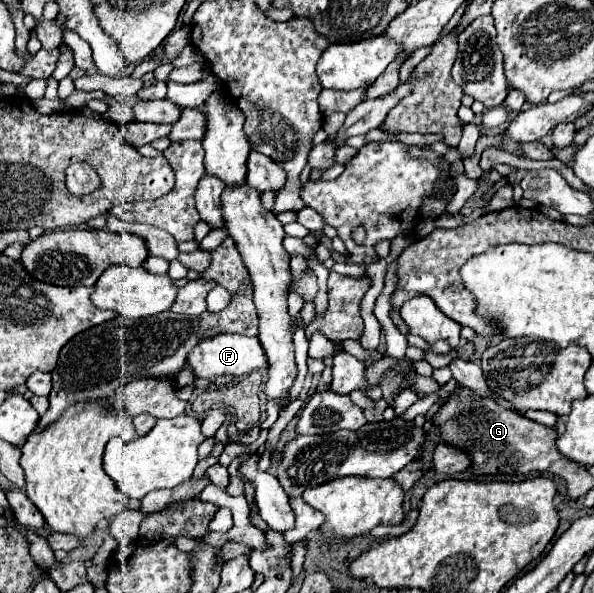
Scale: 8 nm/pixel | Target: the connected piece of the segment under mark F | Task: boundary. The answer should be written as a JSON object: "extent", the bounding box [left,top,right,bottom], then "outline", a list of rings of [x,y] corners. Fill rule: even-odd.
{"extent":[188,335,268,381],"outline":[[[216,335],[212,339],[200,341],[200,345],[196,345],[188,355],[188,363],[192,365],[196,377],[208,381],[214,381],[218,377],[236,379],[242,375],[250,375],[252,371],[264,373],[268,369],[268,359],[258,337],[244,337],[244,335]]]}

